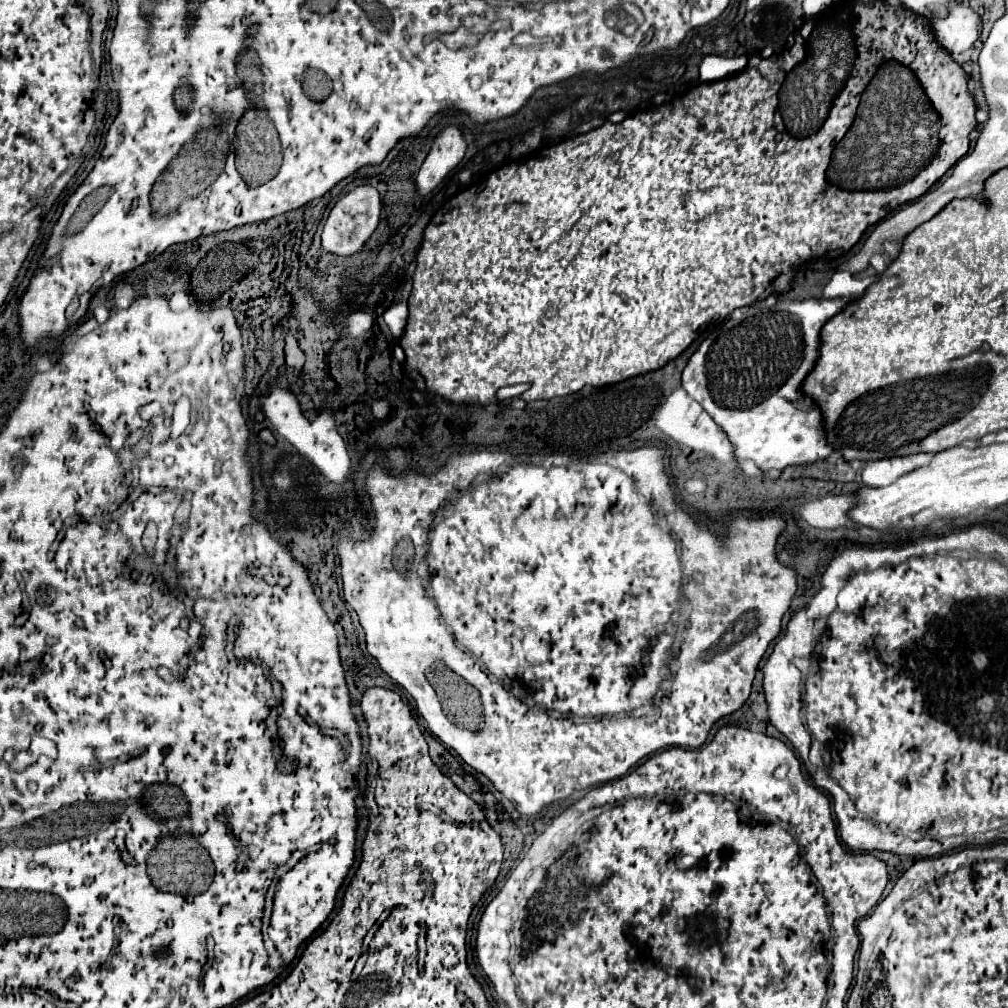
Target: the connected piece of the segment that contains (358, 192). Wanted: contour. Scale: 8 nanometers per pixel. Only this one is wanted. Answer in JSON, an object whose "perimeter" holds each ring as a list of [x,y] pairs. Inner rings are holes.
{"perimeter":[[[361,185],[361,187],[353,189],[351,193],[341,197],[337,201],[337,205],[331,209],[329,219],[323,227],[323,235],[321,235],[323,249],[327,253],[339,255],[339,257],[349,257],[349,255],[357,253],[365,245],[365,241],[373,235],[373,231],[377,229],[379,215],[381,215],[381,197],[379,197],[377,189],[369,187],[369,185]]]}

